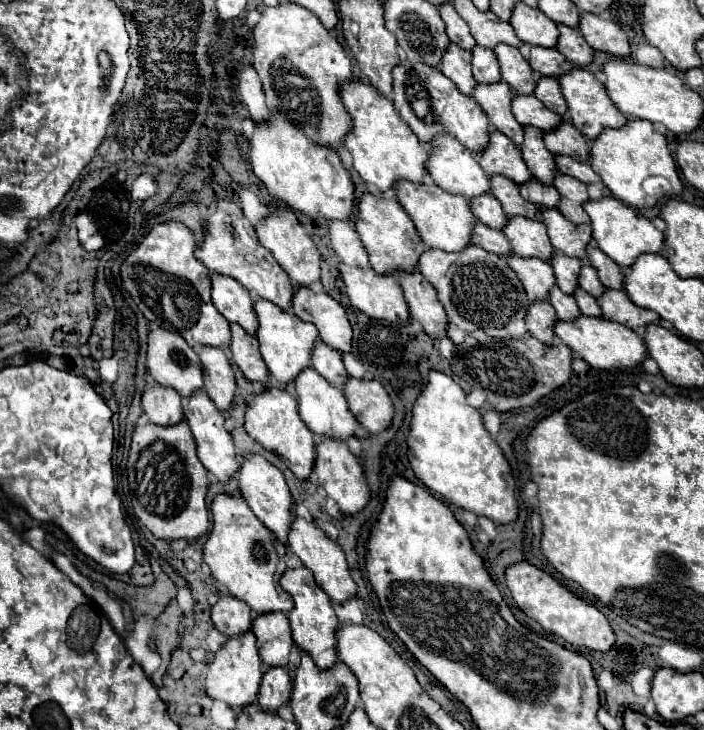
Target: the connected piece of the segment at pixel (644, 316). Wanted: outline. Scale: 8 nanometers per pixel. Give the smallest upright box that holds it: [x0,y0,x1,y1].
[597,289,659,329]

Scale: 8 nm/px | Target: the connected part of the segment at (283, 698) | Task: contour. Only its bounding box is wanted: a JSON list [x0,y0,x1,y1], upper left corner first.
[257,667,293,711]

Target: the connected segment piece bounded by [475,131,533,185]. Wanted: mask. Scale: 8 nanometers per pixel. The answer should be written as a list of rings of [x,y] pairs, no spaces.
[[[491,131],[491,141],[487,149],[475,159],[487,171],[487,175],[503,175],[513,179],[517,185],[533,179],[533,173],[521,157],[521,151],[499,131]]]

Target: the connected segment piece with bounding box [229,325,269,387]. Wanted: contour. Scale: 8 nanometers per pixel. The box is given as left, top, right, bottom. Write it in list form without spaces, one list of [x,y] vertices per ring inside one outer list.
[[[231,325],[231,333],[233,333],[233,339],[231,339],[229,349],[233,353],[233,361],[243,371],[245,379],[251,383],[259,383],[263,387],[269,387],[269,383],[267,383],[269,371],[261,359],[257,339],[253,335],[249,335],[239,325]]]

